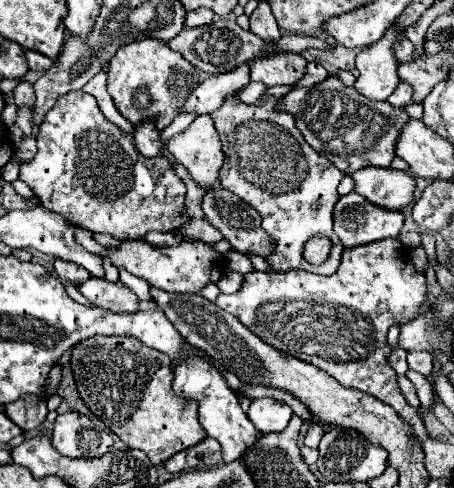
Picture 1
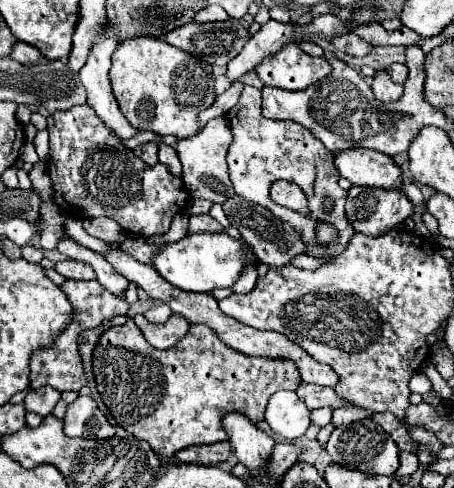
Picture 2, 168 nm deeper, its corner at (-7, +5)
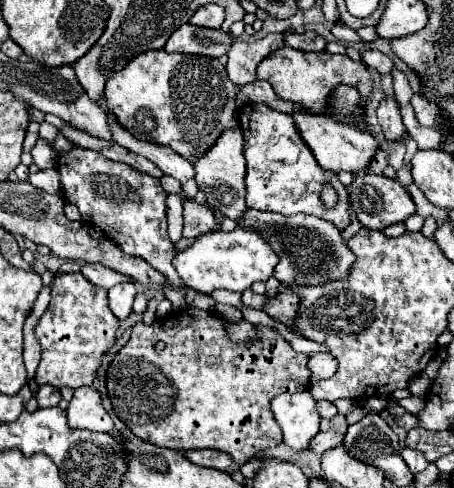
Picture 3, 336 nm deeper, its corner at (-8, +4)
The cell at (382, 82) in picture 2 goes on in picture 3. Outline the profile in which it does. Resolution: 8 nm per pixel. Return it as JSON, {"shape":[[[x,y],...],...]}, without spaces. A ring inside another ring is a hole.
{"shape":[[[392,98],[382,100],[382,104],[378,106],[378,122],[382,126],[382,134],[386,142],[398,142],[406,134],[406,128],[400,116],[400,108],[396,106]]]}

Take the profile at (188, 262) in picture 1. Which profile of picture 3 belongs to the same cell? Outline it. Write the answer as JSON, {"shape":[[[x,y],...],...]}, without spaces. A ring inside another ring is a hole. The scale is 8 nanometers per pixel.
{"shape":[[[238,226],[232,232],[216,230],[200,236],[188,250],[178,252],[172,264],[176,272],[182,276],[182,280],[186,282],[186,286],[196,292],[210,294],[216,288],[244,292],[254,282],[266,282],[274,274],[278,256],[256,230]]]}

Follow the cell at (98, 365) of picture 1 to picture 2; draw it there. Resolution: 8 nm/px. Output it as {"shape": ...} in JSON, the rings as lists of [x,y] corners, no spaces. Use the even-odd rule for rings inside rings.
{"shape":[[[131,319],[121,327],[109,327],[99,337],[93,351],[93,375],[117,425],[147,441],[159,457],[173,457],[189,445],[227,441],[221,427],[223,413],[241,411],[257,423],[275,391],[295,391],[301,383],[291,361],[241,355],[205,325],[191,325],[179,345],[159,351],[147,343]]]}

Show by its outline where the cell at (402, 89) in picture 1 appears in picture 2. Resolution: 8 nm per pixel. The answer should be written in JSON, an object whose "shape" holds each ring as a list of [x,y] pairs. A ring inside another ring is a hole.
{"shape":[[[393,63],[393,65],[389,65],[389,73],[391,73],[391,79],[393,79],[395,83],[399,83],[399,85],[405,85],[405,81],[407,81],[407,77],[409,77],[407,65],[403,65],[403,63]]]}

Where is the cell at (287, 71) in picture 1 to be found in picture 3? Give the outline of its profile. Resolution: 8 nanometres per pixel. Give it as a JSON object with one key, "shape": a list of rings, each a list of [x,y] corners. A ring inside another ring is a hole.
{"shape":[[[284,46],[280,50],[276,50],[274,54],[270,54],[268,58],[264,58],[258,68],[256,68],[256,76],[260,80],[266,80],[268,84],[272,84],[274,92],[288,102],[296,102],[300,106],[304,106],[306,110],[312,112],[326,112],[334,108],[330,106],[330,94],[332,88],[346,84],[346,86],[354,86],[360,90],[360,108],[366,108],[370,94],[372,94],[372,86],[374,86],[374,78],[370,76],[366,64],[356,62],[352,58],[348,58],[346,54],[330,54],[326,50],[322,52],[302,52],[302,50],[294,50],[290,46]]]}

